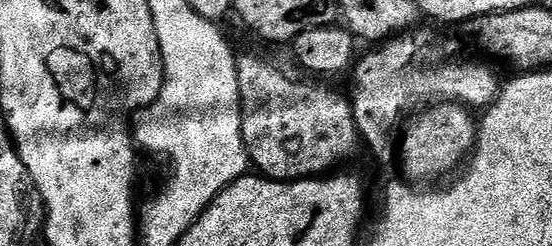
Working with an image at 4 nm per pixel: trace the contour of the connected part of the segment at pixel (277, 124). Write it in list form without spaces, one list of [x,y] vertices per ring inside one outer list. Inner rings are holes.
[[[240,53],[236,58],[236,70],[238,71],[238,91],[240,92],[240,126],[242,127],[242,139],[248,152],[248,160],[253,166],[256,165],[263,176],[273,181],[305,181],[307,177],[322,177],[331,174],[333,170],[343,161],[348,161],[356,153],[356,148],[361,148],[362,142],[360,132],[354,119],[351,100],[344,97],[336,89],[331,89],[328,85],[315,85],[312,81],[295,81],[292,77],[287,77],[278,66],[272,61],[267,61],[264,57],[259,57],[256,53]]]

